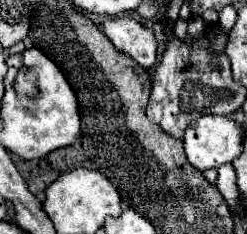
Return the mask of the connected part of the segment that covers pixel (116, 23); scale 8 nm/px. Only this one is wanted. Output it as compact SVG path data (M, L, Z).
M129 17L107 19L99 27L119 51L131 55L131 59L135 59L141 67L151 69L155 65L157 41L149 27Z

